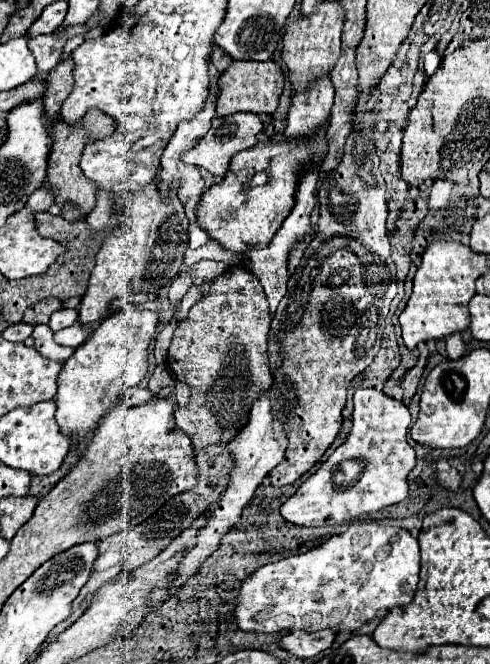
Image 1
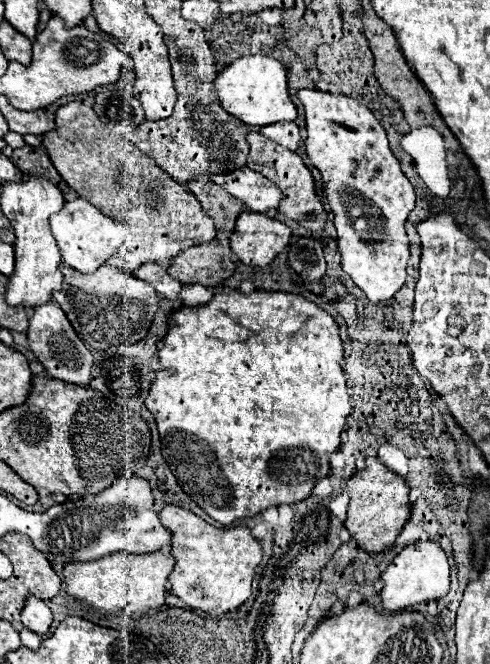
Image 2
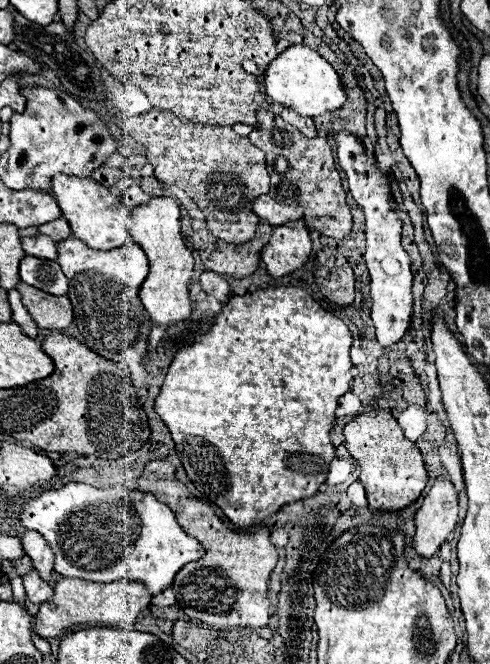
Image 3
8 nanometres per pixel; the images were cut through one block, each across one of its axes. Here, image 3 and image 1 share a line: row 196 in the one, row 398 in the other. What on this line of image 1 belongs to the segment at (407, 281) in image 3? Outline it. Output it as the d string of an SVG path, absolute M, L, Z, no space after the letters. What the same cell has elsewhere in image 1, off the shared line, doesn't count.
M360 388L354 394L354 422L350 436L330 458L282 504L282 516L298 526L342 524L398 504L408 496L408 474L416 464L414 448L408 444L408 408L376 388Z

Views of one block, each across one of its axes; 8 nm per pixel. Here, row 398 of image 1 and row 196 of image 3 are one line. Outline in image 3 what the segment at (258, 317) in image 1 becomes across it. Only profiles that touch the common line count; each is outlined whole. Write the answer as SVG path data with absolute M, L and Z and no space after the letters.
M152 110L138 118L120 120L120 126L130 134L130 138L146 148L146 158L154 166L154 176L162 184L174 184L182 188L194 200L194 204L200 206L206 216L208 230L214 236L230 244L244 244L254 238L258 216L252 212L252 202L270 190L266 156L260 148L250 144L248 138L234 134L230 126L152 126Z

